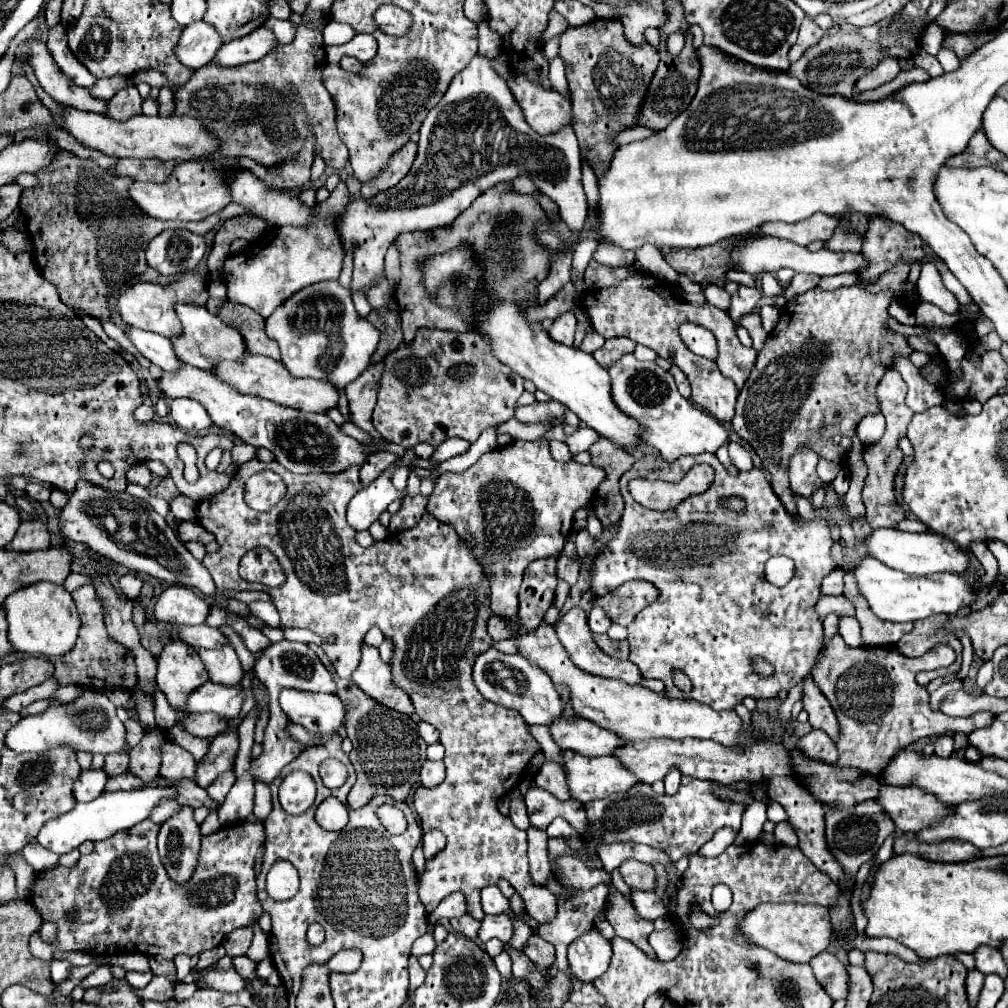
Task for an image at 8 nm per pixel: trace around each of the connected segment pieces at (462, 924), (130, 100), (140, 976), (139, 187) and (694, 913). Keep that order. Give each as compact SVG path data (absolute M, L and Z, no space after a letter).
M464 915L460 919L450 919L450 925L452 925L452 929L456 933L460 933L460 935L464 935L468 939L476 939L476 931L480 929L480 923L470 915Z
M136 85L124 87L108 101L108 115L116 121L130 119L132 115L138 115L138 113L142 113L142 97Z
M131 971L126 973L125 979L135 989L142 989L148 985L148 983L152 980L153 976L154 975L151 971L149 972Z
M192 161L176 163L172 175L164 183L132 183L128 195L144 215L162 221L200 221L222 211L232 201L228 199L228 191L224 191L224 179L216 175L214 167L204 167L204 163L200 165Z
M694 903L694 907L690 907L692 911L690 911L690 915L688 915L688 925L692 927L692 929L706 929L706 927L710 927L710 925L716 925L716 919L712 919L710 915L704 915L700 909L698 909L698 905Z

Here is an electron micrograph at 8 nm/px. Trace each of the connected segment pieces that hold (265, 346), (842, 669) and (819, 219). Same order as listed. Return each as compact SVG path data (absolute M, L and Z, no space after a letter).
M226 301L224 307L218 311L218 317L226 325L236 327L240 331L240 335L244 337L244 343L248 345L246 347L248 353L280 359L280 353L276 351L276 343L272 343L272 339L264 335L264 319L256 311L252 311L246 305Z
M834 635L826 649L818 655L816 665L812 667L812 677L816 679L816 685L820 687L820 691L826 695L826 699L830 701L838 725L840 725L840 735L836 741L838 747L838 763L844 767L860 767L862 771L868 771L872 775L876 775L876 771L880 767L884 767L884 763L888 763L888 759L892 759L892 755L904 747L908 747L910 743L924 739L924 737L932 737L932 735L944 735L944 733L972 733L972 729L976 727L988 727L988 723L992 721L992 713L988 711L980 711L974 713L970 717L948 717L942 715L940 711L932 711L930 709L930 695L928 691L916 683L916 673L918 671L930 671L930 669L938 669L938 667L946 667L956 659L956 653L950 645L936 645L930 651L926 651L922 657L906 657L900 651L896 651L896 647L892 647L890 651L878 651L878 647L848 647L844 643L844 639L840 635Z
M820 213L800 223L764 223L760 227L760 233L776 239L788 239L798 245L808 245L812 241L826 241L834 233L836 223L838 217Z

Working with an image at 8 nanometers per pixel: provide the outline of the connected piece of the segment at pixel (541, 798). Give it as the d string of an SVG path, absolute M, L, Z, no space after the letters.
M530 783L526 795L524 795L530 823L536 823L536 827L546 829L548 823L556 817L566 817L570 823L578 829L584 831L584 805L576 801L560 801L552 793L544 791L542 787L536 787Z

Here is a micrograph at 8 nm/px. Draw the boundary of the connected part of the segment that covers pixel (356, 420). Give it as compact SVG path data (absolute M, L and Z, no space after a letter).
M382 363L376 367L368 367L364 375L360 375L356 381L352 381L346 387L346 397L348 397L348 421L352 421L356 427L366 431L374 443L364 443L364 455L372 455L382 451L380 443L386 443L380 433L372 427L372 409L376 405L376 391L378 391L378 381L380 381L380 371Z

